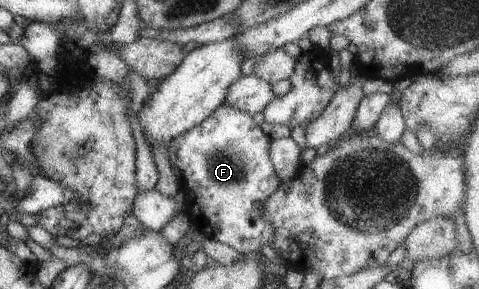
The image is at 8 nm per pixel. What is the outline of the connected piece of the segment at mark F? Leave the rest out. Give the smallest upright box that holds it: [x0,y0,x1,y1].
[168,103,281,254]

